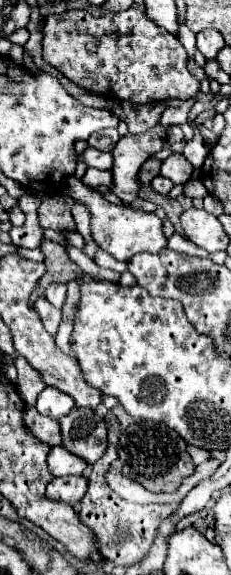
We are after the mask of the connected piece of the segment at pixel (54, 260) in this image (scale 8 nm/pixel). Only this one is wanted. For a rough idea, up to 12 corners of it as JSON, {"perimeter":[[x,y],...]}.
{"perimeter":[[44,239],[44,289],[50,283],[68,283],[82,269],[68,259],[62,245]]}

